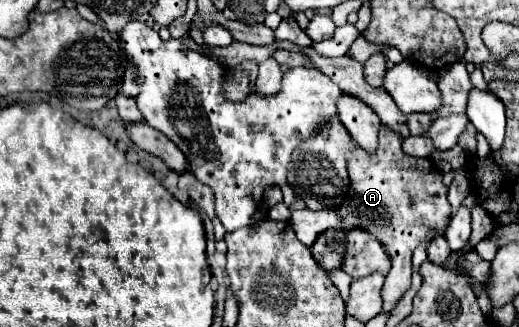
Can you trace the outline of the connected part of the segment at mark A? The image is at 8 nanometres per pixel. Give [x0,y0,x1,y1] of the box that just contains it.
[338,126,452,310]

